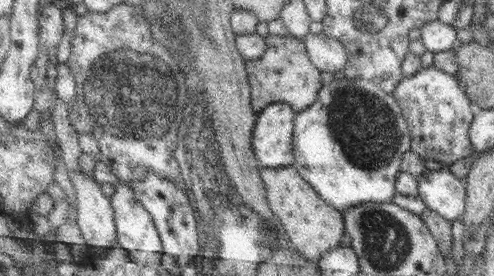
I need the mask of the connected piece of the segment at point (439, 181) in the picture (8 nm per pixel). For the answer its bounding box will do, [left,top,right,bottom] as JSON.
[418,169,467,220]

